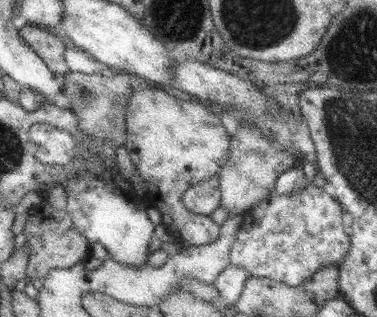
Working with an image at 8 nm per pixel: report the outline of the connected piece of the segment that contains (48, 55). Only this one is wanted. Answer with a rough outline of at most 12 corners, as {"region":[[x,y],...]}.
{"region":[[27,24],[24,42],[58,77],[69,71],[62,36]]}

